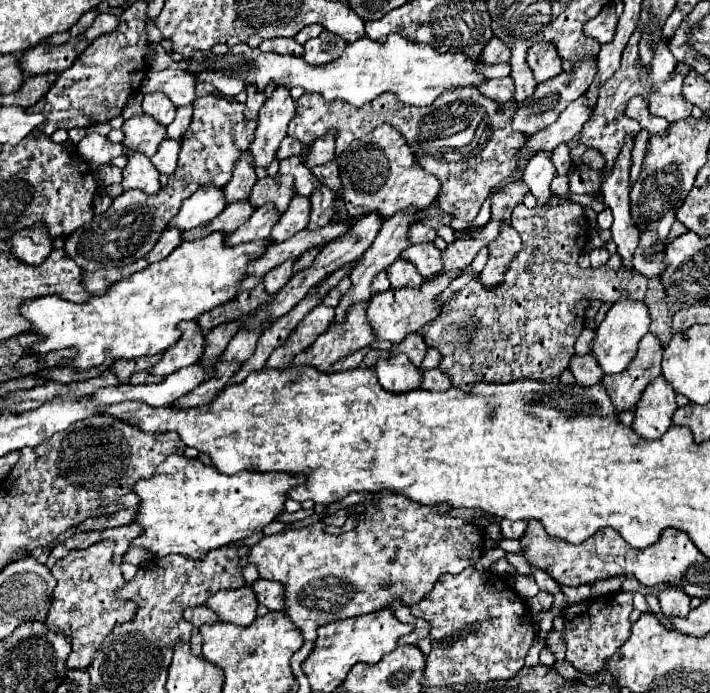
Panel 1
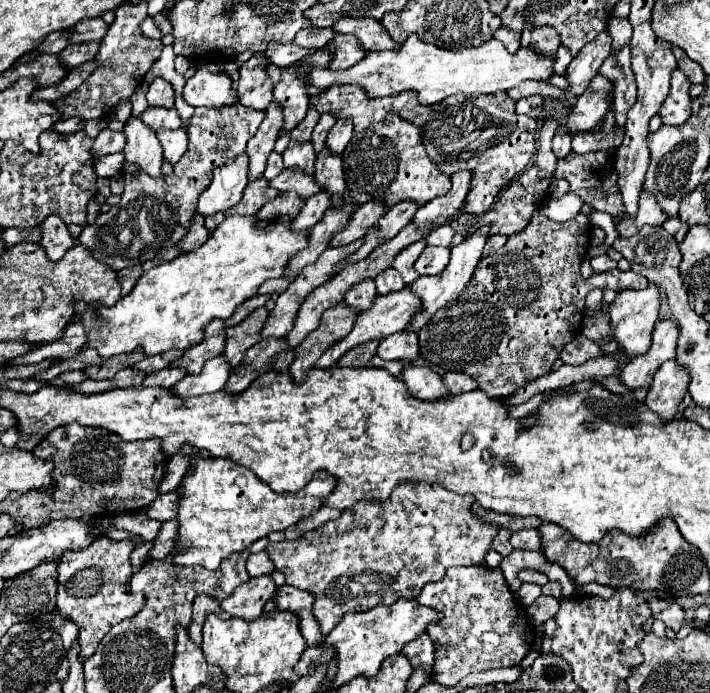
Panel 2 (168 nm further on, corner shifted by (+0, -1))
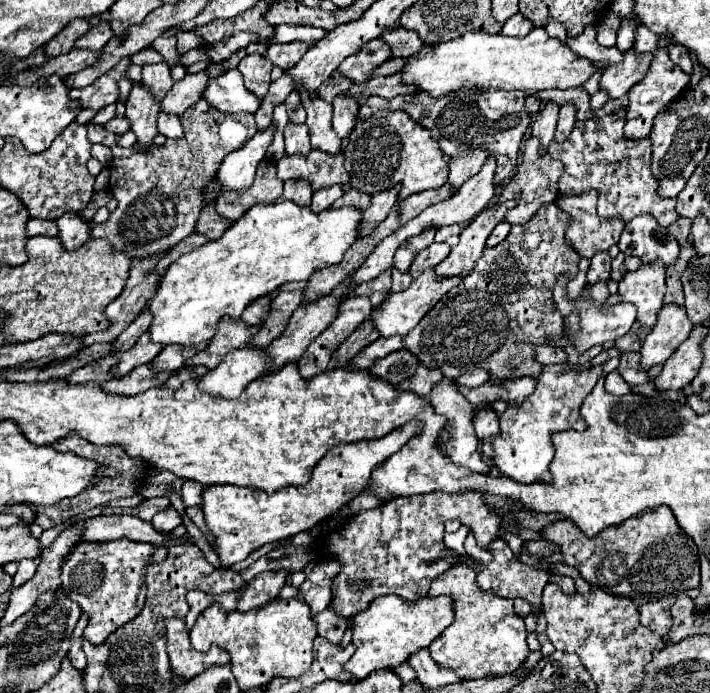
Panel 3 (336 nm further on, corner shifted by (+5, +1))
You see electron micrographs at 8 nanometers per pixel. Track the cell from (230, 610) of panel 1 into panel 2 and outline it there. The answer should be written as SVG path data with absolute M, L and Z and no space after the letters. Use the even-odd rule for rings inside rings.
M270 576L250 578L246 584L238 586L226 600L222 600L220 606L230 616L238 616L242 620L256 620L262 614L264 604L272 598L274 590L276 584Z

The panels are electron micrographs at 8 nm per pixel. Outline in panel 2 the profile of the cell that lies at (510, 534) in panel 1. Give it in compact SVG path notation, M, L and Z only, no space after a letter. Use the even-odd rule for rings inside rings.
M538 530L514 532L510 542L514 548L520 548L520 550L542 550L542 540L540 540Z

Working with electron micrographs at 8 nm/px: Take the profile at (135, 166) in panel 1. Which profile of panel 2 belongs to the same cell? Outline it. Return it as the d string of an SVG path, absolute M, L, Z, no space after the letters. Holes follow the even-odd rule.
M130 116L126 120L124 134L126 134L126 148L124 148L126 160L142 166L142 170L146 170L154 178L160 176L160 166L164 162L164 156L154 130L144 126L140 118Z

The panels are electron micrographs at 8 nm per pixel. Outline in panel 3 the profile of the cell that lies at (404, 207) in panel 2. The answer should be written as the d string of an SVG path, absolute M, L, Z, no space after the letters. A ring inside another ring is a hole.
M445 184L443 188L437 188L437 190L425 190L425 192L417 192L413 196L407 196L403 202L399 200L397 202L397 208L399 208L399 222L405 224L409 222L411 218L415 218L417 214L421 214L427 206L431 204L437 204L441 200L449 198L449 184Z

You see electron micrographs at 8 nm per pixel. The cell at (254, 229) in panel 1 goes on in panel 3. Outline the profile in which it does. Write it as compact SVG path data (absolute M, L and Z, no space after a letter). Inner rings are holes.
M289 180L289 182L285 182L285 192L281 198L293 200L299 206L309 206L311 194L313 194L313 190L305 180Z

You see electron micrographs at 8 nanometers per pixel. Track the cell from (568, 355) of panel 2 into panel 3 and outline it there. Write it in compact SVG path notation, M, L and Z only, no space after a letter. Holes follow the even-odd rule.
M537 346L537 360L541 364L567 364L567 352L555 346Z

